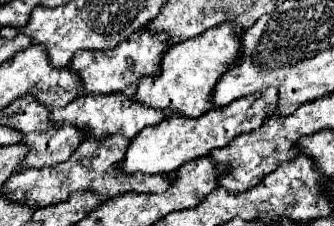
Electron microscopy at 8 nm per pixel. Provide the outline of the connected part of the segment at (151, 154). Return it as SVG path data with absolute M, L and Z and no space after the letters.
M277 87L259 91L257 95L241 97L229 103L229 107L217 107L197 119L181 119L181 115L171 115L155 127L145 127L129 145L125 161L119 165L125 173L173 173L181 165L193 161L195 157L205 157L213 149L227 147L237 135L259 129L265 119L273 113L277 105Z

